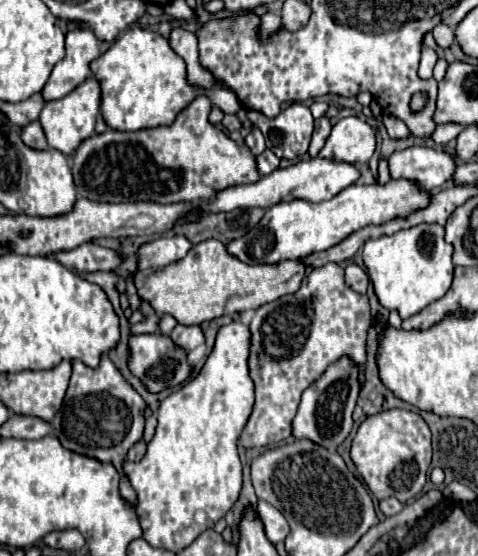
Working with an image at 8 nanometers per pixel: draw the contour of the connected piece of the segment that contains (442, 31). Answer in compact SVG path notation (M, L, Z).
M438 24L432 30L432 34L434 34L434 40L438 42L438 46L442 46L442 48L450 48L450 44L454 42L454 30L448 28L446 24Z

